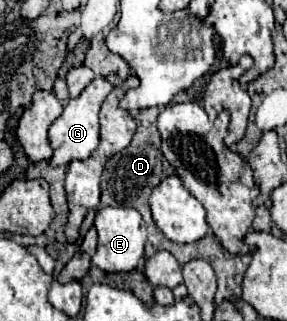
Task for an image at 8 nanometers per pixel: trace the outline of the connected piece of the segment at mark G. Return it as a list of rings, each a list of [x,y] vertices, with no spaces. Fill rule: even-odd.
[[[96,77],[76,99],[70,99],[64,107],[64,113],[50,125],[48,141],[52,145],[52,157],[48,161],[50,167],[64,167],[74,159],[86,159],[92,155],[92,151],[98,147],[100,139],[100,123],[98,123],[98,111],[106,95],[112,91],[112,85],[104,77]]]

